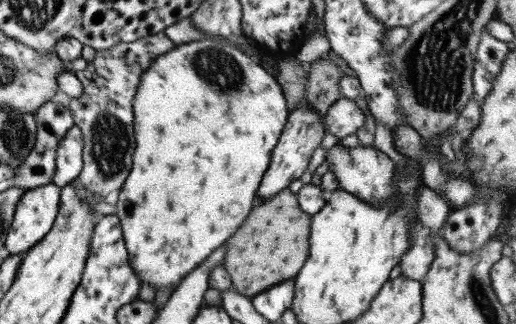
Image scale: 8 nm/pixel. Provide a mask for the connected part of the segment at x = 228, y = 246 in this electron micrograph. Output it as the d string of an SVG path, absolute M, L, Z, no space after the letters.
M287 188L253 207L241 227L223 243L223 267L231 277L232 289L250 299L268 287L295 277L307 257L310 217L301 211L296 194Z

